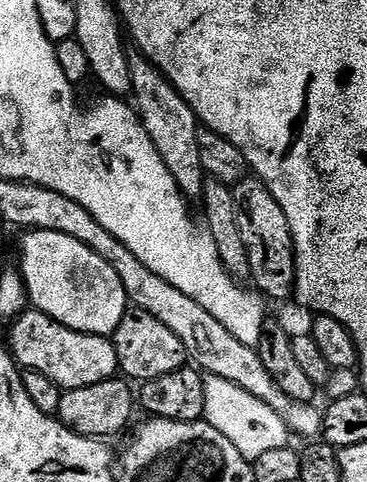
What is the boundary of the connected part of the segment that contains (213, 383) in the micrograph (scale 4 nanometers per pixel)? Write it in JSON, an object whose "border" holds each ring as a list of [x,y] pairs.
{"border":[[[205,375],[205,392],[207,393],[207,401],[205,402],[204,422],[209,423],[215,429],[219,429],[219,433],[228,437],[237,446],[239,453],[243,453],[245,459],[252,461],[263,457],[263,453],[268,453],[270,449],[283,449],[290,446],[291,432],[285,424],[284,417],[273,409],[267,401],[255,397],[247,389],[219,375]]]}

